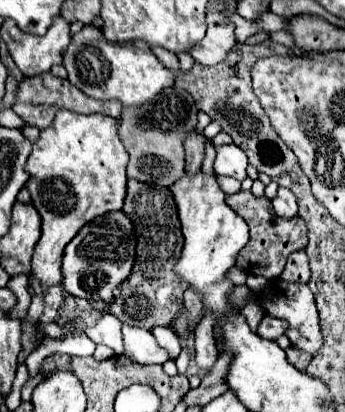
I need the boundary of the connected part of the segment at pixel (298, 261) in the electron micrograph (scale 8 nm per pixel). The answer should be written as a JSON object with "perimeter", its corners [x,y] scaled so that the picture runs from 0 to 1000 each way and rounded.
{"perimeter":[[[867,607],[867,612],[843,617],[814,675],[843,680],[843,684],[890,684],[896,670],[901,670],[901,650],[890,636],[890,612]]]}

